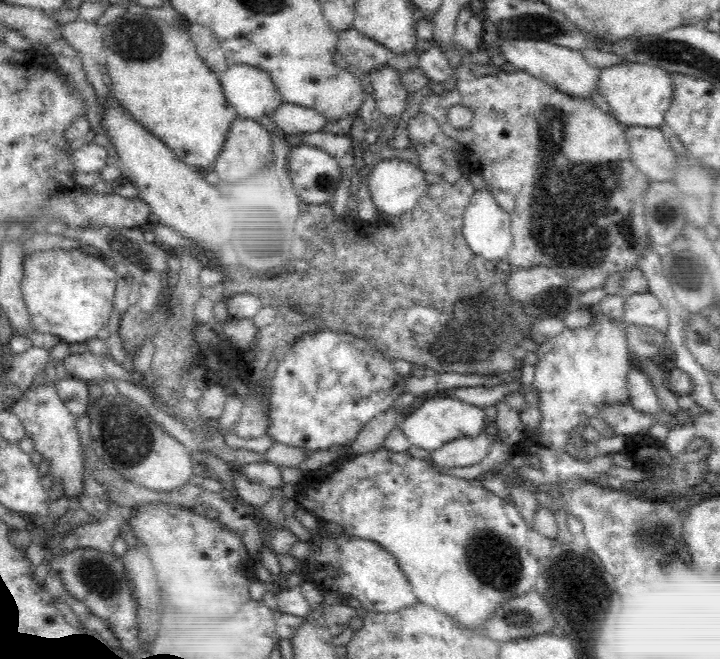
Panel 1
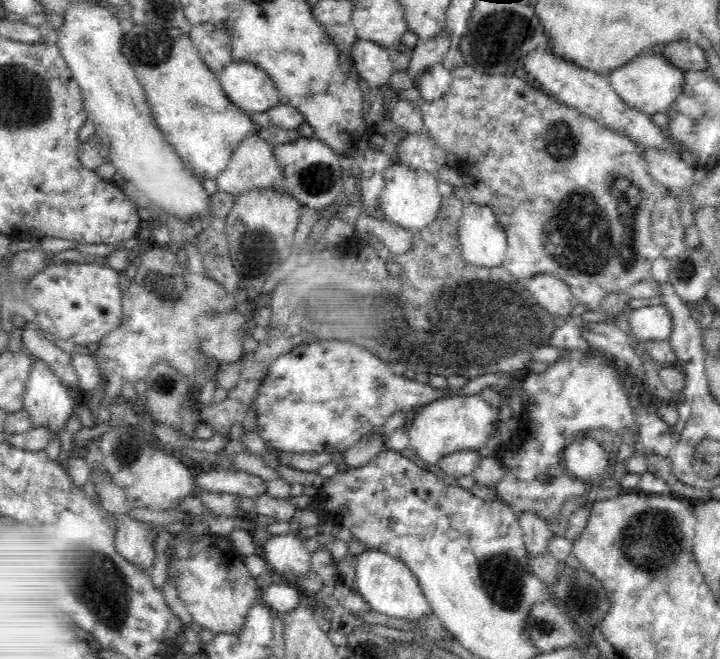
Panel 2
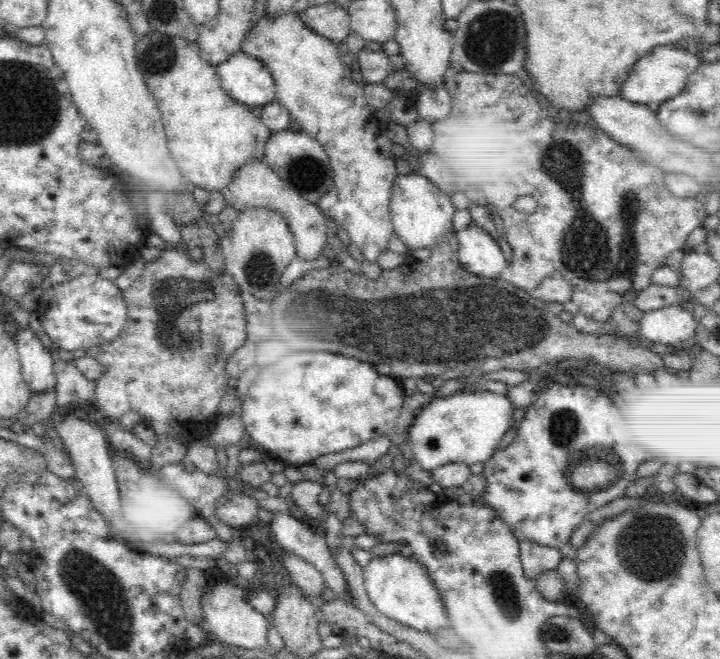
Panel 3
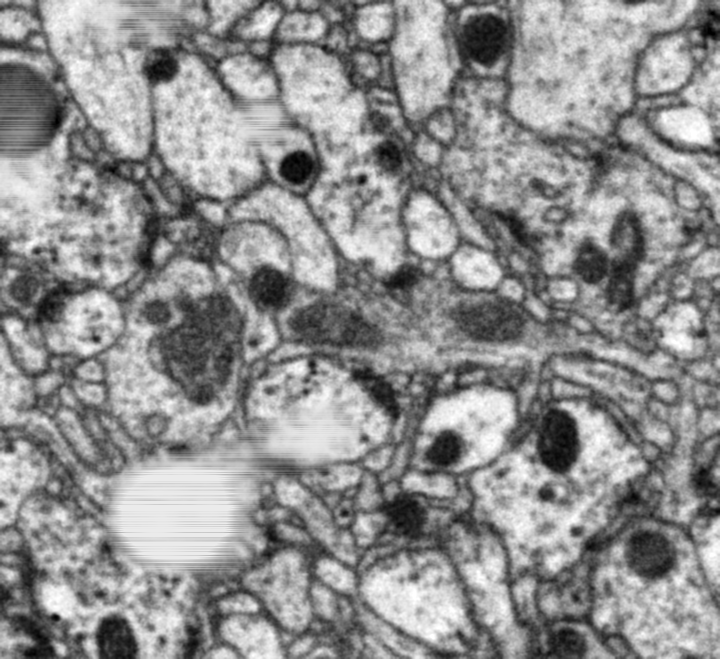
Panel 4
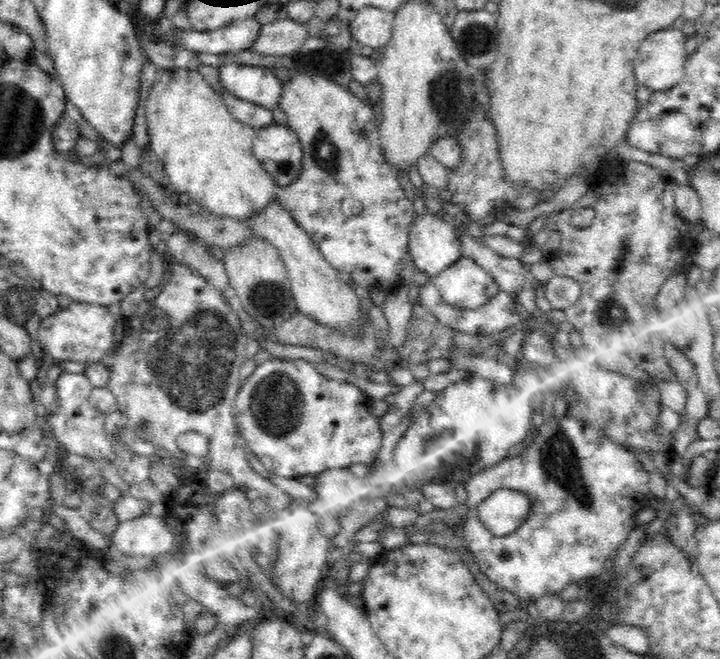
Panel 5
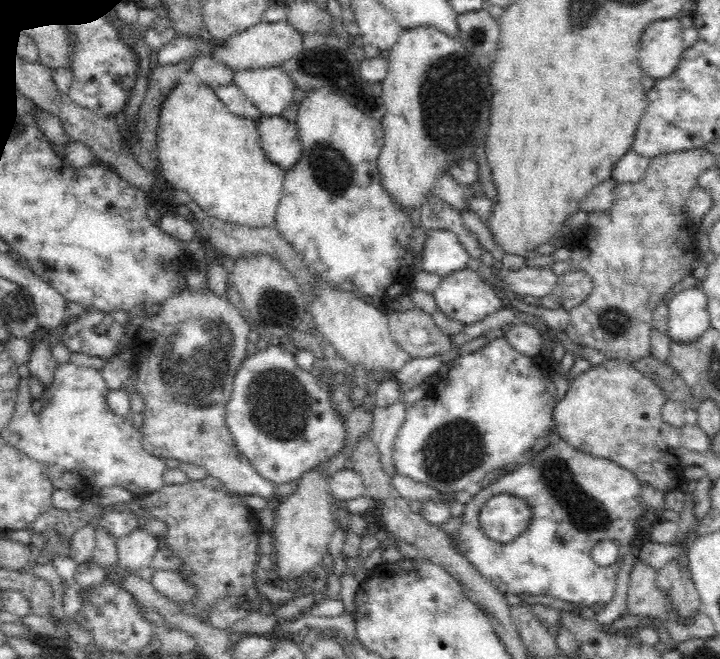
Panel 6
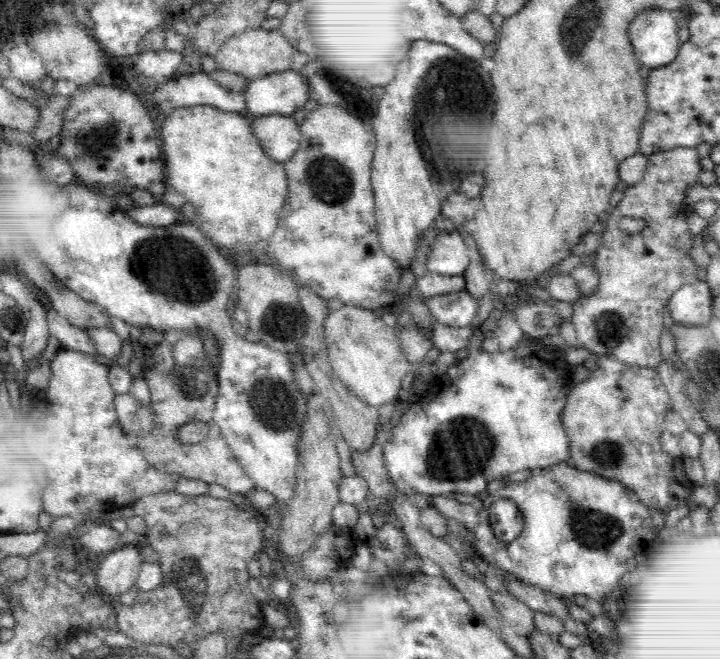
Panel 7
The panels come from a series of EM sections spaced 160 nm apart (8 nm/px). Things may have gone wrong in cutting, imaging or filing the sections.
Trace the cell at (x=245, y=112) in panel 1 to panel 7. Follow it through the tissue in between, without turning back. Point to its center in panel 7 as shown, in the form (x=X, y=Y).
(x=281, y=94)

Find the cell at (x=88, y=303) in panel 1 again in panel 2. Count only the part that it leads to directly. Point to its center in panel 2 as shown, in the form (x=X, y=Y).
(x=79, y=303)

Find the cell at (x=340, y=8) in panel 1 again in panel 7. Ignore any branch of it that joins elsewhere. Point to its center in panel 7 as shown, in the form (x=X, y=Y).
(x=255, y=53)

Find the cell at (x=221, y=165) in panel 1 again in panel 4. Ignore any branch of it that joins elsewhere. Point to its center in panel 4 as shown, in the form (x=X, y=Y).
(x=314, y=260)

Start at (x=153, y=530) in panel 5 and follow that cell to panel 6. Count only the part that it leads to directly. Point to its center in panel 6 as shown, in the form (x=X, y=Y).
(x=135, y=551)

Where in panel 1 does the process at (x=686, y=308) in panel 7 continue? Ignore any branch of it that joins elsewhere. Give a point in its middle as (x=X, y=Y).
(x=640, y=309)

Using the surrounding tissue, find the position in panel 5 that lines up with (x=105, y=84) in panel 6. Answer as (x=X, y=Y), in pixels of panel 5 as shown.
(x=100, y=87)

